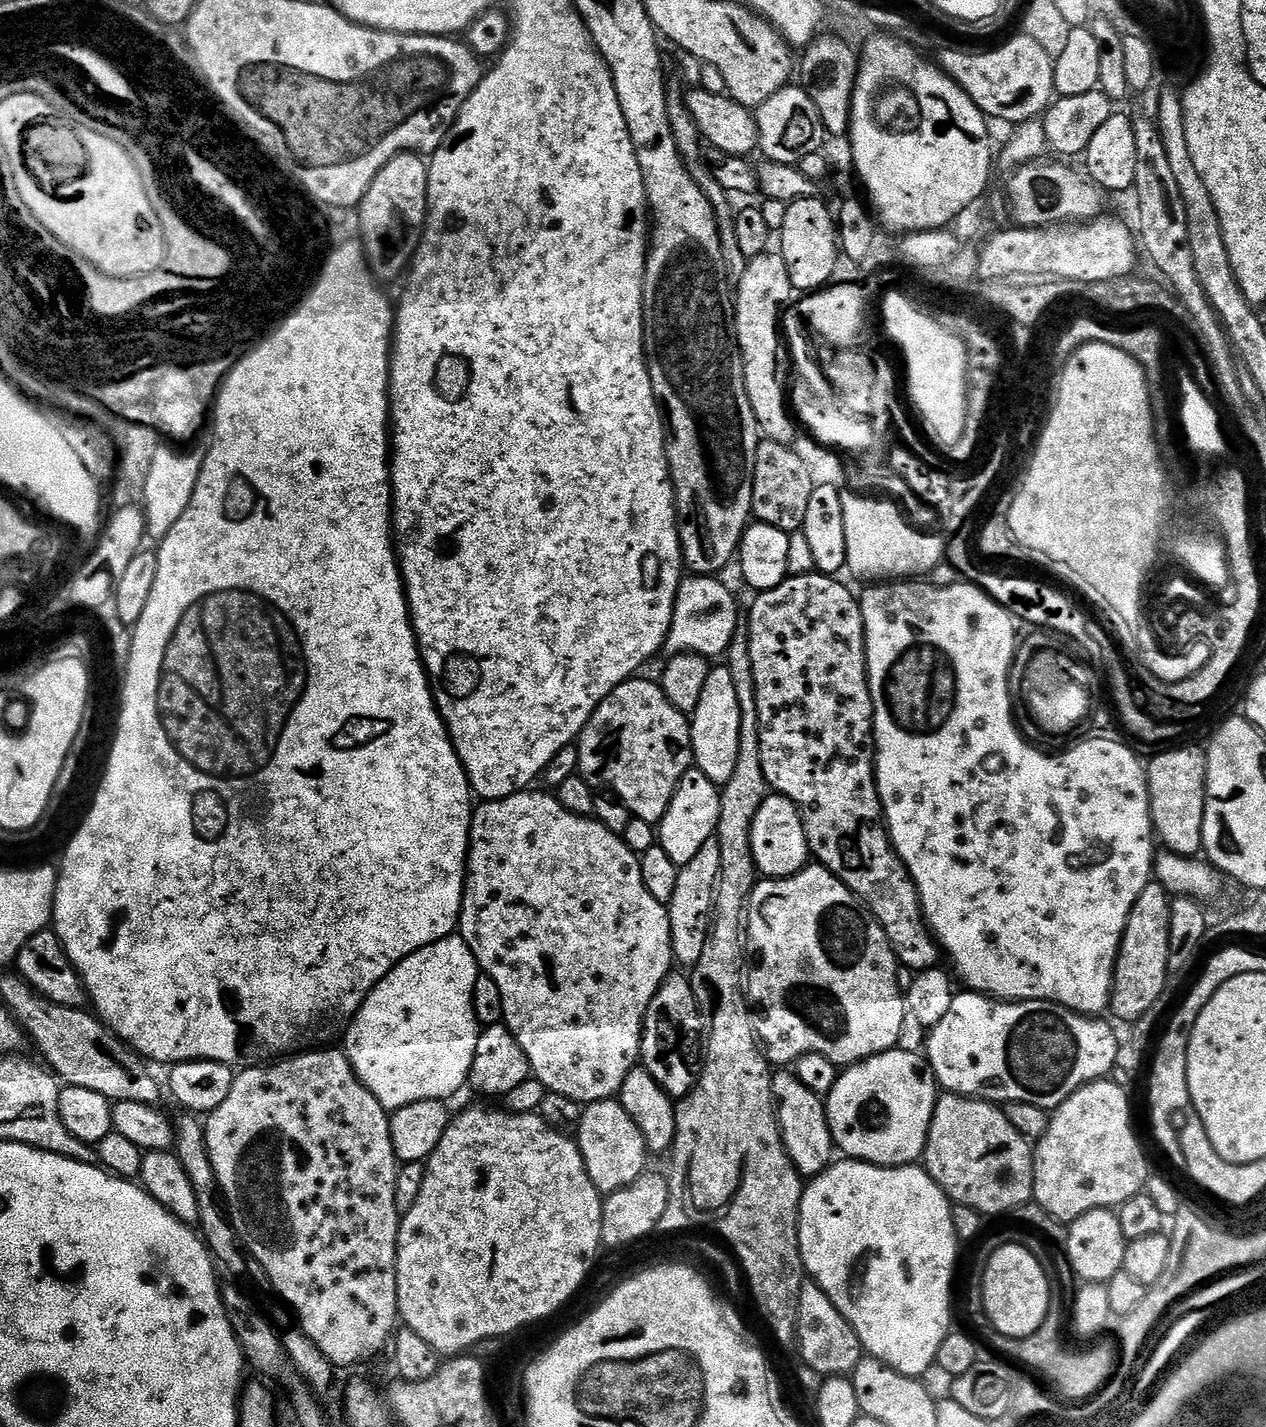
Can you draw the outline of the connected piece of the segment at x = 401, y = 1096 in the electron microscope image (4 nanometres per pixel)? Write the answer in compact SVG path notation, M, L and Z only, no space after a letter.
M445 938L434 942L430 946L426 946L422 950L418 950L414 954L410 954L398 966L394 966L390 970L390 974L386 974L381 978L373 988L363 997L364 1005L356 1012L356 1017L352 1020L352 1025L348 1028L348 1033L344 1036L344 1045L342 1051L348 1058L353 1072L356 1073L356 1079L371 1092L373 1098L384 1107L385 1110L395 1110L402 1106L410 1106L414 1102L426 1102L427 1100L443 1100L447 1101L456 1091L465 1087L466 1081L470 1076L470 1046L475 1045L478 1036L474 1031L464 1033L460 1032L460 1004L469 995L468 984L478 980L478 965L476 959L473 958L472 952L464 941L459 938Z

